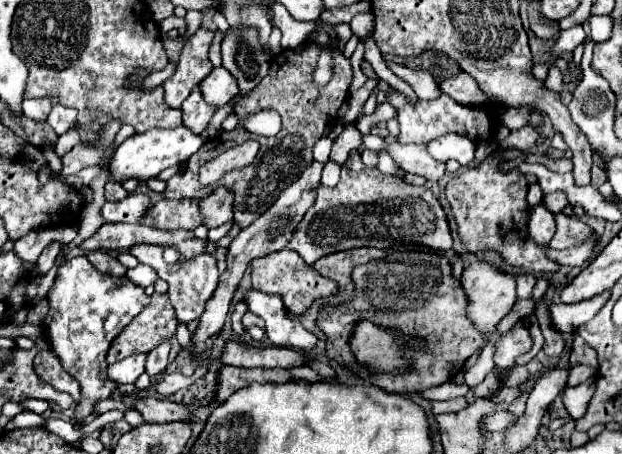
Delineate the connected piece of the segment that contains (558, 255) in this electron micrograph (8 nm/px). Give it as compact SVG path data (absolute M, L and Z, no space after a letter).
M595 238L595 240L587 240L585 244L575 246L575 248L569 248L569 250L554 250L547 248L545 252L548 258L557 262L557 264L583 266L583 262L591 256L595 244L597 244L597 238Z

